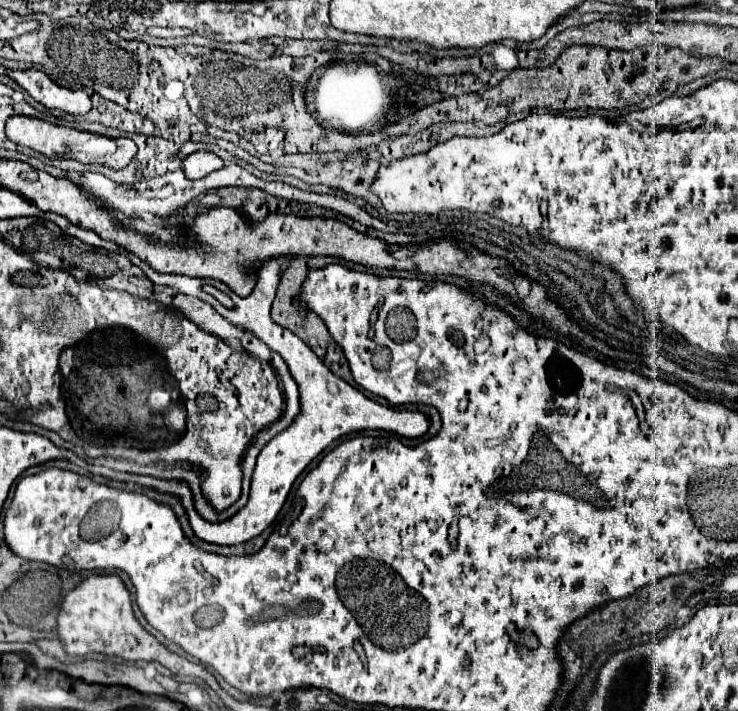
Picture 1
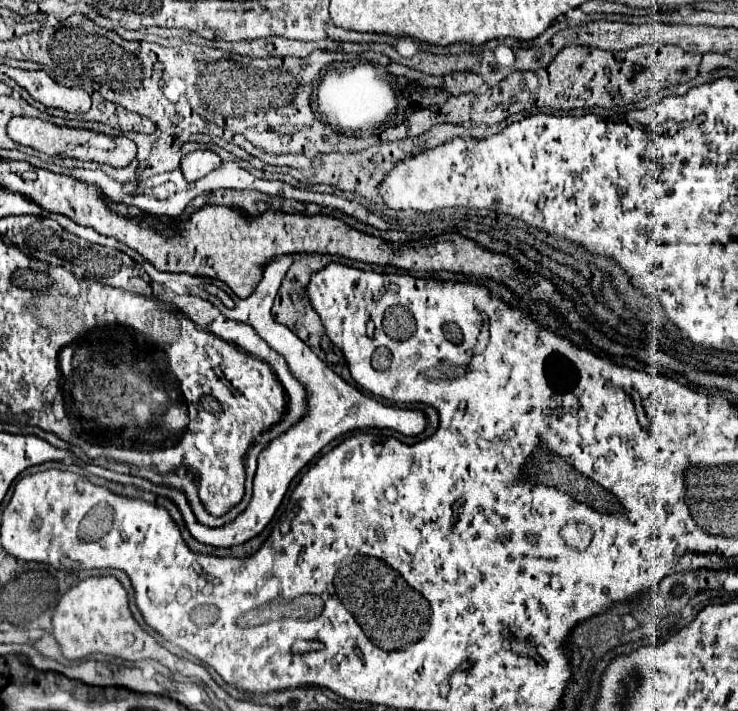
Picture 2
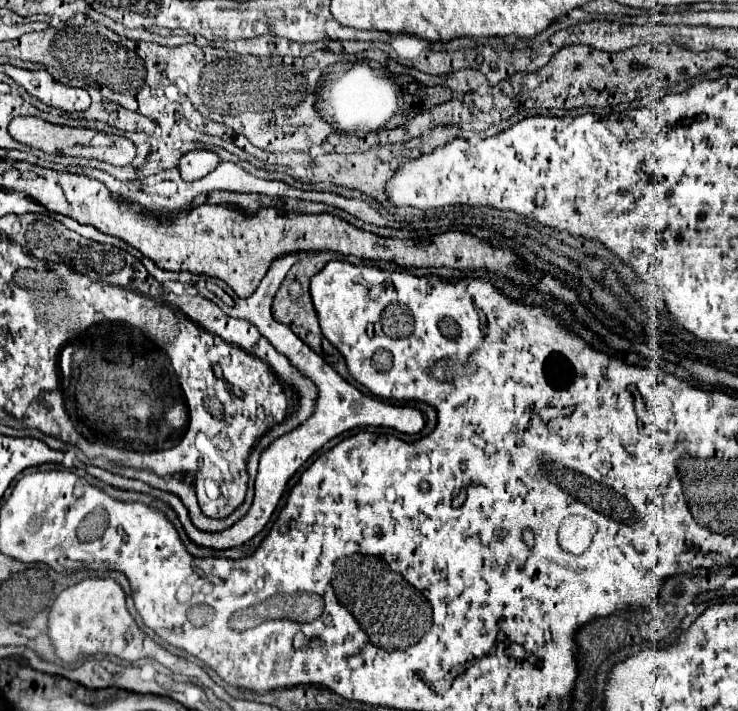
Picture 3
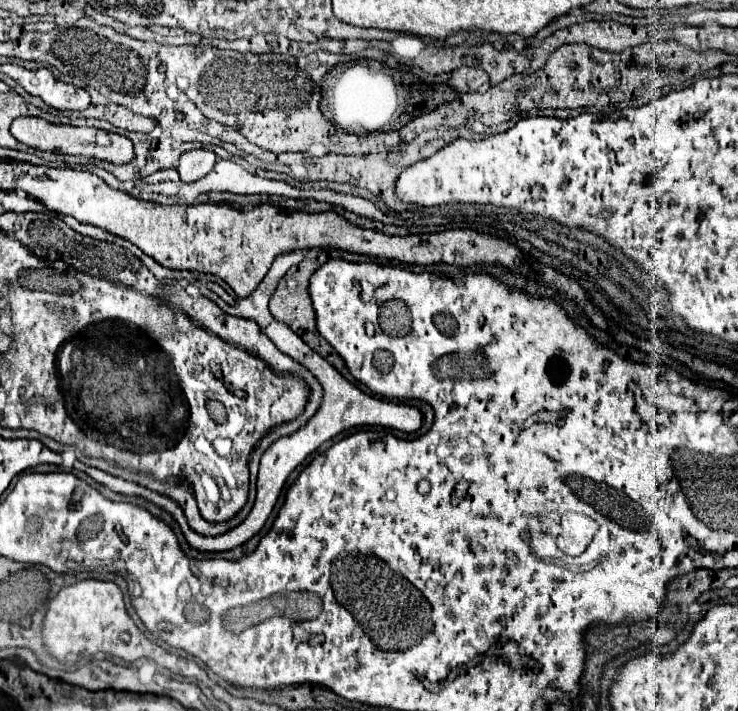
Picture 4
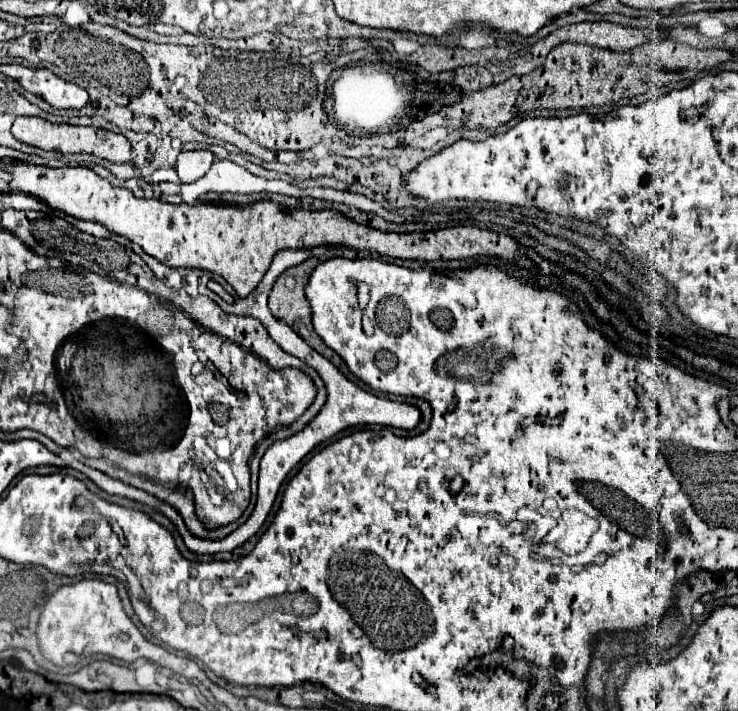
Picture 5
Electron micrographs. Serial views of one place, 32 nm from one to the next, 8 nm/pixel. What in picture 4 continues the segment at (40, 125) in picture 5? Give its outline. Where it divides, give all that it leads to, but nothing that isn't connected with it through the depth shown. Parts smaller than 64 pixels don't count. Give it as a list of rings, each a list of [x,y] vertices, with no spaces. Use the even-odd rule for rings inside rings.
[[[16,118],[10,128],[12,136],[18,142],[24,142],[26,146],[34,146],[48,152],[62,152],[62,154],[82,154],[82,156],[94,156],[100,160],[108,160],[112,164],[126,164],[134,158],[132,142],[114,132],[98,130],[98,128],[78,128],[78,126],[64,126],[64,124],[50,124],[42,118]]]

